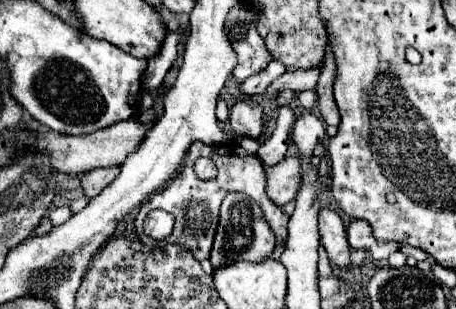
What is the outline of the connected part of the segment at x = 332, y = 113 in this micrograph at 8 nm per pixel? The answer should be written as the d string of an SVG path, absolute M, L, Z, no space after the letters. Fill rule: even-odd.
M327 44L323 70L321 70L321 78L317 84L317 104L319 104L325 124L329 124L329 126L339 124L339 110L337 110L335 98L333 98L333 80L335 80L335 56L333 56L331 44Z

